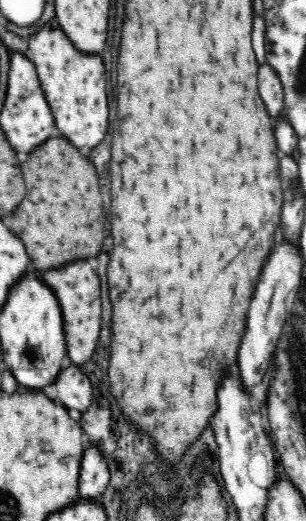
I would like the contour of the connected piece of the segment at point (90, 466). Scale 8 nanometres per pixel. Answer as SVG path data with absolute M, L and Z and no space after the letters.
M90 445L84 451L82 457L82 469L80 469L80 495L82 498L94 500L100 504L100 499L104 490L107 489L111 478L108 463L102 456L98 447Z

